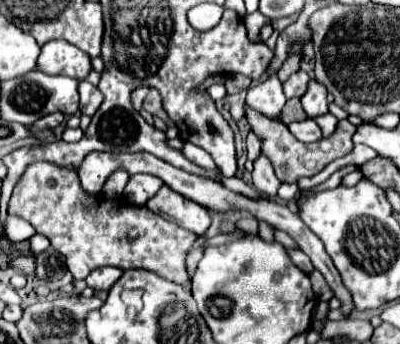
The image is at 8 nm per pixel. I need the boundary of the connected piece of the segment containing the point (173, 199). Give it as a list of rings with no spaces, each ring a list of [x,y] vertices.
[[[162,185],[160,191],[146,205],[150,211],[198,235],[204,235],[212,223],[210,211],[206,207],[194,203],[192,199],[186,199],[184,195],[178,195],[176,191],[170,191],[166,185]]]

